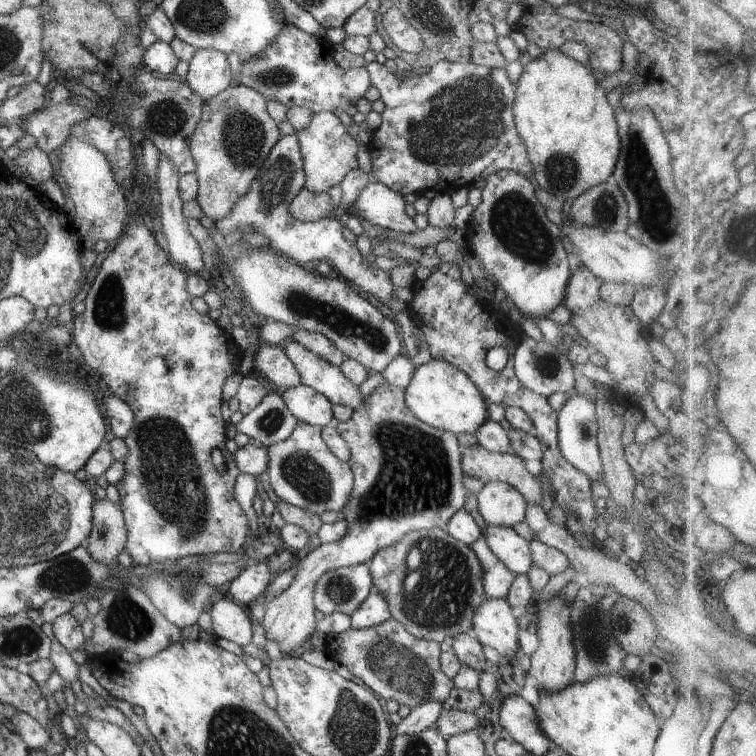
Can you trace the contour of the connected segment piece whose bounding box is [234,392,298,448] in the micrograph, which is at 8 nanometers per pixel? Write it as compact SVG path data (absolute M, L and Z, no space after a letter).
M272 392L239 423L234 425L238 433L252 438L255 444L268 448L270 445L286 440L298 424L297 418L288 410L285 400Z

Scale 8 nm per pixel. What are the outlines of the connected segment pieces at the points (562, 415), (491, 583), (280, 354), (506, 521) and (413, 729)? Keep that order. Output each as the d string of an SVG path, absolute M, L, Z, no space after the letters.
M572 390L565 404L557 412L557 435L559 440L559 449L562 456L574 468L584 472L591 482L603 483L603 462L600 456L597 443L599 426L597 425L597 414L594 401L588 396Z
M482 536L469 546L483 568L484 593L488 598L506 598L515 574L488 548Z
M265 343L255 352L254 373L266 376L278 388L292 388L301 384L300 373L278 345Z
M487 482L476 495L478 510L488 525L512 527L525 519L526 499L517 488Z
M426 699L411 708L406 718L393 726L393 735L407 735L419 733L428 727L435 726L441 717L443 702L436 699Z

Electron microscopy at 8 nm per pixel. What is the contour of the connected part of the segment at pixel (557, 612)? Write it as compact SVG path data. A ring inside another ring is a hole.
M560 594L548 598L544 606L538 610L538 648L530 656L530 670L528 673L536 682L536 688L544 692L558 692L566 686L575 683L576 652L574 652L574 636L570 628L568 612L570 602L564 600Z

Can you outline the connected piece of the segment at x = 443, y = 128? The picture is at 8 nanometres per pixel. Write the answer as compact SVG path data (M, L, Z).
M373 61L365 66L374 88L378 88L385 104L381 113L382 123L370 132L367 151L372 162L372 181L406 194L450 194L458 188L472 187L478 178L486 178L491 172L506 169L532 177L534 167L526 145L514 124L513 102L515 84L506 69L477 65L474 61L457 63L435 62L425 72L413 73L407 79L399 79L383 64Z

